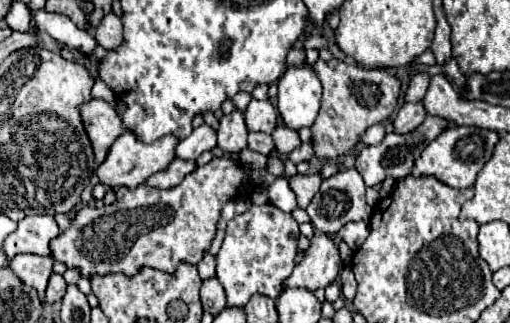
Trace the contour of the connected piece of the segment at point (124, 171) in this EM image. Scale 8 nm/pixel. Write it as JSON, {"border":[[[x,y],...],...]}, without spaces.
{"border":[[[126,131],[126,133],[122,133],[114,141],[114,145],[110,147],[104,163],[98,165],[96,175],[98,175],[100,183],[104,183],[104,185],[134,189],[134,187],[142,185],[152,173],[162,171],[162,169],[166,169],[170,165],[170,161],[174,159],[176,145],[178,145],[178,139],[172,137],[172,135],[166,135],[166,137],[162,137],[162,139],[158,139],[158,141],[154,141],[154,143],[148,145],[148,143],[140,143],[136,139],[136,135],[132,135],[132,133]]]}

